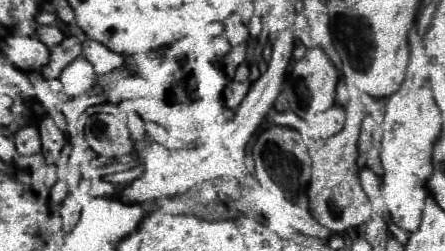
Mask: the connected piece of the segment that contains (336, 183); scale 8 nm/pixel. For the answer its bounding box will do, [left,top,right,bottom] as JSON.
[309,103,371,233]

